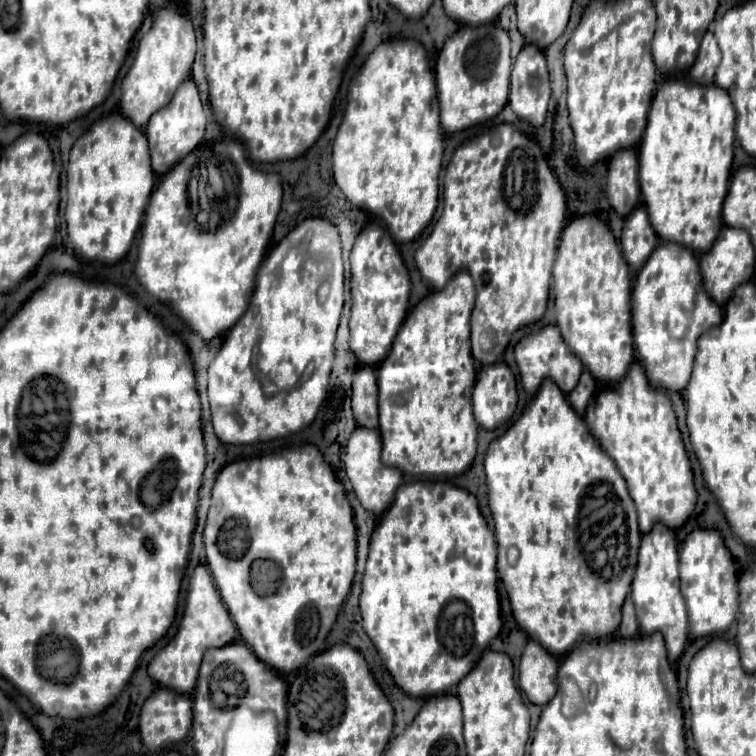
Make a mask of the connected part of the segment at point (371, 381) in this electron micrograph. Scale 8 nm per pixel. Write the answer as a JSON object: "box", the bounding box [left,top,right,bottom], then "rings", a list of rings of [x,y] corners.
{"box":[352,365,378,427],"rings":[[[362,365],[356,369],[352,379],[352,411],[360,427],[378,427],[378,389],[376,389],[376,369]]]}

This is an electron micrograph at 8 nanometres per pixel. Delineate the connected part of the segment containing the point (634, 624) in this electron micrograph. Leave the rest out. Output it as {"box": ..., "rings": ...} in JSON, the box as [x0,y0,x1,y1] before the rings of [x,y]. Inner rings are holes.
{"box":[618,597,638,637],"rings":[[[626,597],[624,605],[622,605],[622,623],[620,623],[620,629],[618,629],[620,637],[634,637],[638,633],[638,621],[636,621],[636,611],[634,611],[634,605],[632,605],[632,599]]]}

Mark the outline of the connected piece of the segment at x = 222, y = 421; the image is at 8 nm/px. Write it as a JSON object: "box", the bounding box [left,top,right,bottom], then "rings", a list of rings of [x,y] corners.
{"box":[208,219,344,445],"rings":[[[328,219],[302,221],[270,251],[270,255],[260,265],[260,269],[256,273],[256,285],[254,285],[254,291],[252,291],[252,297],[250,297],[250,303],[248,303],[244,317],[240,317],[240,321],[228,331],[218,355],[214,357],[214,361],[208,367],[208,399],[210,399],[210,409],[212,409],[212,425],[214,425],[214,431],[220,437],[220,441],[234,443],[234,445],[270,441],[276,437],[296,433],[314,421],[318,407],[324,401],[326,389],[328,389],[328,375],[330,375],[332,361],[334,361],[334,339],[336,339],[336,329],[338,329],[342,305],[344,305],[344,265],[342,265],[338,229]]]}

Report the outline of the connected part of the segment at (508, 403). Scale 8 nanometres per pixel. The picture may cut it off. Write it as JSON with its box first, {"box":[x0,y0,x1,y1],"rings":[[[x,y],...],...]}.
{"box":[472,361,516,429],"rings":[[[504,361],[478,371],[472,405],[474,417],[484,429],[496,429],[498,425],[510,421],[516,411],[516,403],[516,377]]]}

